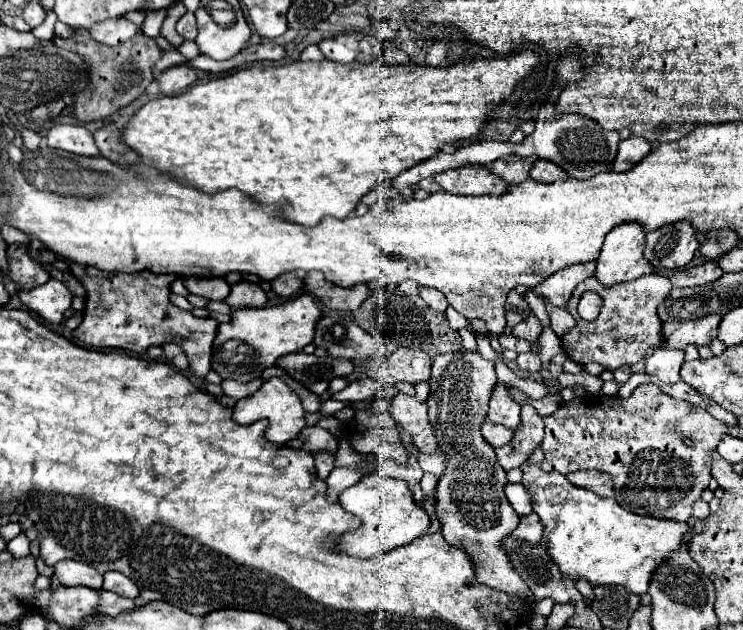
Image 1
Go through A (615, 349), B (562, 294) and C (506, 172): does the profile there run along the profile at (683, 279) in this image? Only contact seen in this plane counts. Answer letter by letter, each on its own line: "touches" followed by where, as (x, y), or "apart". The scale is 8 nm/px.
A: touches (667, 277)
B: apart
C: apart

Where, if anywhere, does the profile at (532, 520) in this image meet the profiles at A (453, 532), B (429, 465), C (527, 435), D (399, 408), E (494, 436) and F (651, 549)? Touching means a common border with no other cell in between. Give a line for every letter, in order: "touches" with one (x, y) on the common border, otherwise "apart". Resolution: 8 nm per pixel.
A: touches (516, 526)
B: apart
C: apart
D: apart
E: apart
F: touches (540, 523)

